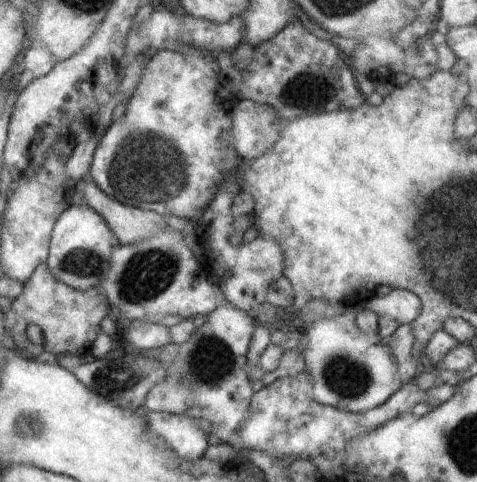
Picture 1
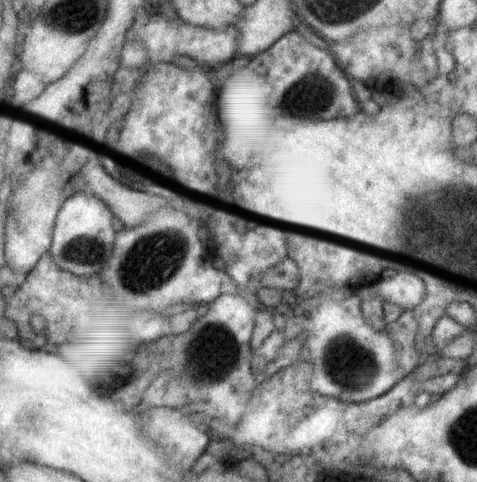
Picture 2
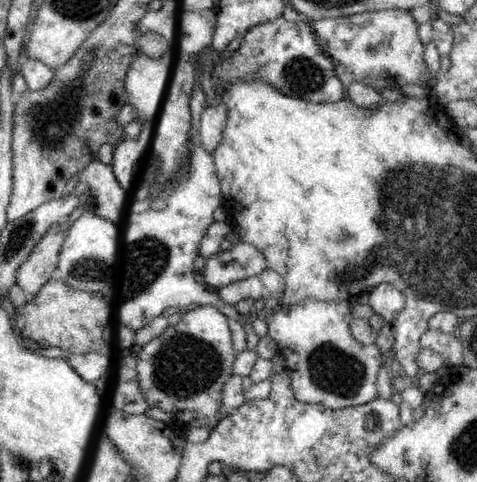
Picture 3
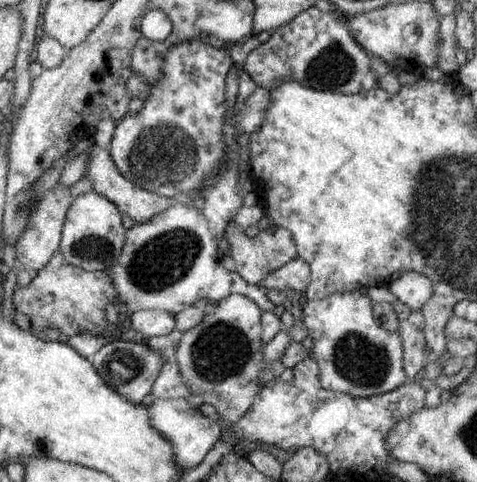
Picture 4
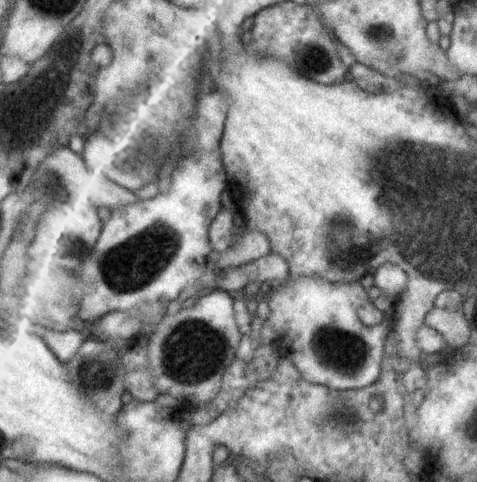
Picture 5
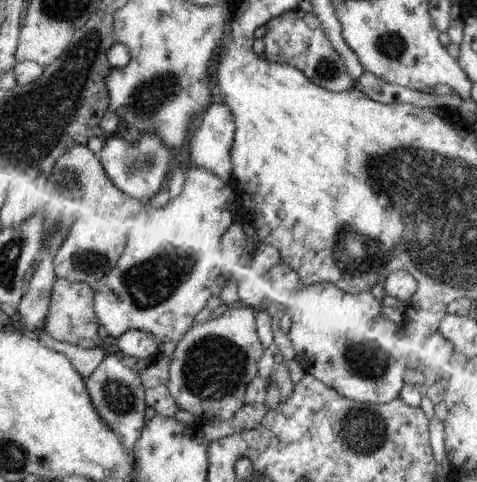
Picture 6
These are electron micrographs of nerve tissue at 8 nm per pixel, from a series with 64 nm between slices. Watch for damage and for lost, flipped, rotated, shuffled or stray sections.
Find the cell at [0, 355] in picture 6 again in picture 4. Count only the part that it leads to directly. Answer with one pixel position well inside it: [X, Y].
[39, 391]

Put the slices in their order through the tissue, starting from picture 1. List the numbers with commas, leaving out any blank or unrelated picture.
1, 2, 4, 3, 5, 6

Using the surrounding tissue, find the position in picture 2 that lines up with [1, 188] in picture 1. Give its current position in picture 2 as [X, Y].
[6, 174]

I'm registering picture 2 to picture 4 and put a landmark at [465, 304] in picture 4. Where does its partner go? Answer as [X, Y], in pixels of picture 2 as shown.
[454, 303]

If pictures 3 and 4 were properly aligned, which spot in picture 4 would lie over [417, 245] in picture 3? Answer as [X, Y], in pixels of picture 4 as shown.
[442, 232]

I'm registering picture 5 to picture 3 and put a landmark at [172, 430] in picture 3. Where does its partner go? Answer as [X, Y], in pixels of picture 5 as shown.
[182, 414]

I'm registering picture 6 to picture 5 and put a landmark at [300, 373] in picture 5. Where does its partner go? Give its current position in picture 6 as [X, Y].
[324, 387]

